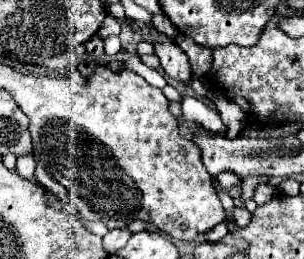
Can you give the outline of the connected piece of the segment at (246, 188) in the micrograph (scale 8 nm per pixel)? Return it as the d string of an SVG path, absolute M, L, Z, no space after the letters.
M252 175L244 178L241 185L242 201L246 202L252 200L255 187L260 183L269 183L270 179L271 177L269 176L258 176L258 175Z

